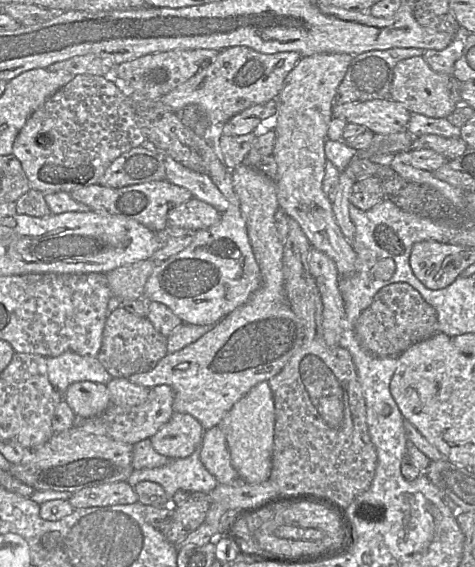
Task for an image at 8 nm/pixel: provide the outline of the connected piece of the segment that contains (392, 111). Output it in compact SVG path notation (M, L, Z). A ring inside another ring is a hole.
M376 99L334 105L333 116L362 125L374 134L392 134L407 129L411 112L395 100Z

